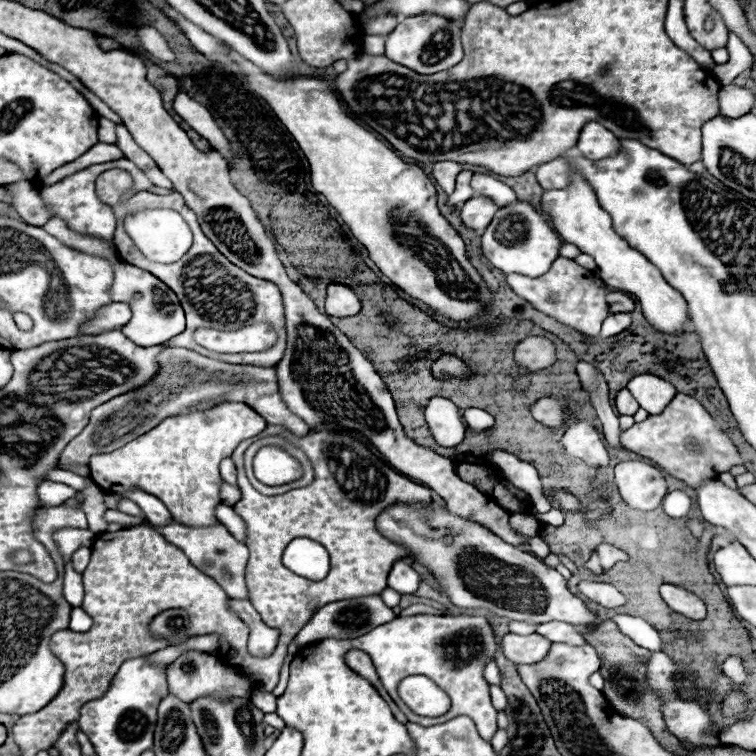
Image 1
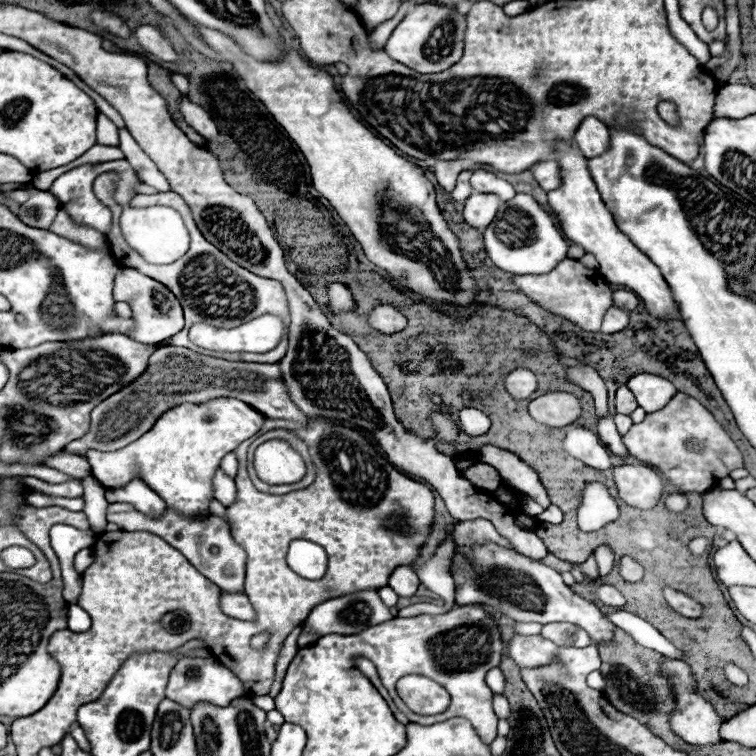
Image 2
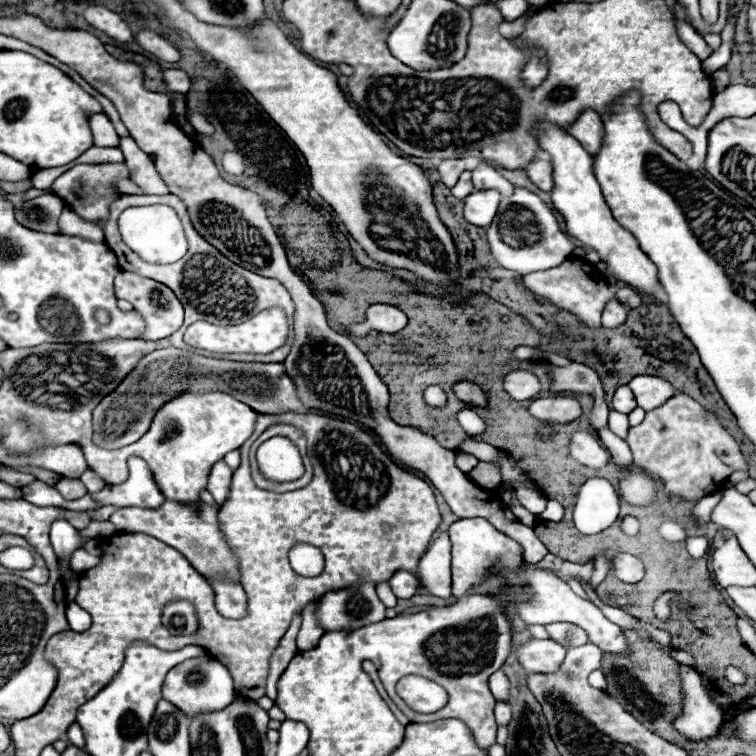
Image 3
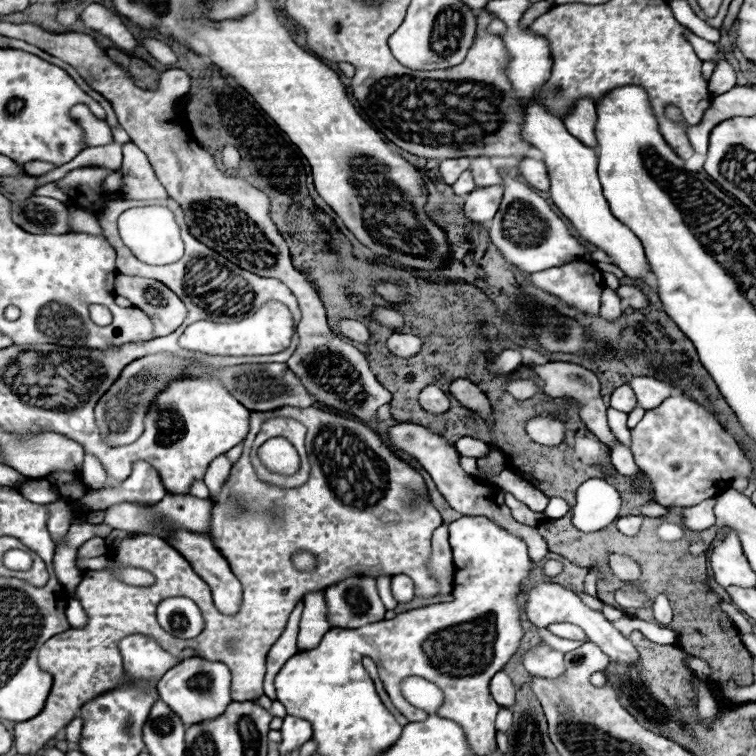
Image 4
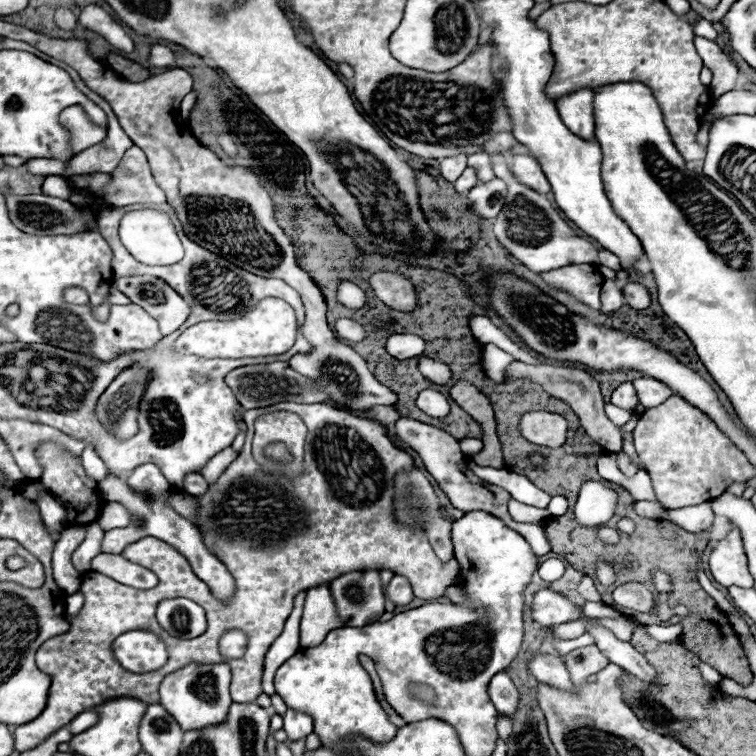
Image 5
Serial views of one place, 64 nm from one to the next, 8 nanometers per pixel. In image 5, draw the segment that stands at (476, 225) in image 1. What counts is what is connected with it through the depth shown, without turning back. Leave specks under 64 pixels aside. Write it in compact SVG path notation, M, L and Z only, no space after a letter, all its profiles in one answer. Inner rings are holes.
M494 178L490 182L480 182L468 192L468 198L470 198L470 208L478 216L490 220L490 218L498 216L498 212L504 206L506 184L500 178Z

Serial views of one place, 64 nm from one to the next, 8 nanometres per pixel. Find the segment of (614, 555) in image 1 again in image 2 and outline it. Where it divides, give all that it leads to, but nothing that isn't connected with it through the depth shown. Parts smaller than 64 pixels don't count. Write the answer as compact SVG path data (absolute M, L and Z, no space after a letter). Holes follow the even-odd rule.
M600 546L596 552L594 552L594 558L596 558L596 564L598 564L598 580L608 576L610 570L614 568L614 554L610 548L604 548Z

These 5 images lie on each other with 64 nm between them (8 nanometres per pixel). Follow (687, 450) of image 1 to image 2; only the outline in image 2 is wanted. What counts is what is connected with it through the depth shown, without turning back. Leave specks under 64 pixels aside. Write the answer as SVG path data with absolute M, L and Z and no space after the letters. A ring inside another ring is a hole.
M678 392L662 410L646 414L644 422L634 424L624 436L622 436L626 448L634 458L638 458L642 464L652 466L654 470L662 472L680 492L706 492L720 484L724 476L728 476L732 470L742 468L742 454L734 440L728 436L728 432L716 422L716 418L694 398L690 398L684 392Z

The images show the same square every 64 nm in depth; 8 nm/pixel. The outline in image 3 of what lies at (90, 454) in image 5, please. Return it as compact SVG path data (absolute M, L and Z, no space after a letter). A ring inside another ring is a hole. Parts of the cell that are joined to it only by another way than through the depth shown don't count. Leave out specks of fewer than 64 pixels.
M88 466L86 472L80 476L80 480L82 480L84 486L86 486L88 490L92 490L92 492L100 492L100 490L106 486L106 482L100 478L100 474L94 472L90 466Z

